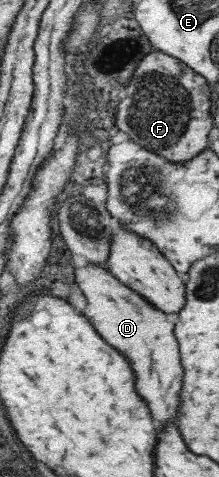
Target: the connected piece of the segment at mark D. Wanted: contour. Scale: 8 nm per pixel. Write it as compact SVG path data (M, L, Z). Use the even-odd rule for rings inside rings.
M87 263L86 266L75 267L74 273L75 280L87 300L87 306L84 310L85 317L91 319L95 331L103 340L106 340L107 344L111 344L125 358L128 358L136 374L135 390L147 400L147 404L153 412L151 416L155 420L159 420L161 426L167 420L175 420L175 416L177 416L175 412L177 412L177 406L179 406L179 390L181 390L183 368L181 368L181 360L179 360L179 344L173 336L173 322L168 322L167 315L162 310L156 309L156 306L148 303L148 300L124 285L110 269Z

